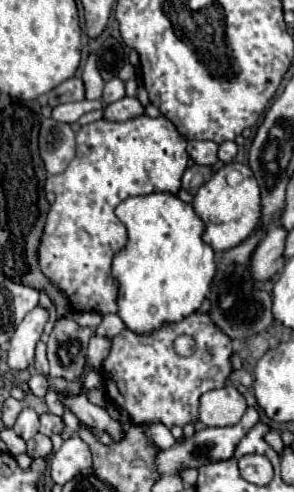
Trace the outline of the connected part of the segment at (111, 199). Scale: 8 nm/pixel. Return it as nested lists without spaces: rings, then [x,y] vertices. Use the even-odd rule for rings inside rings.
[[[140,116],[126,122],[110,122],[110,120],[96,120],[86,124],[76,134],[76,158],[70,166],[46,180],[46,190],[56,194],[56,200],[48,212],[44,236],[38,248],[40,270],[68,296],[72,312],[100,312],[110,314],[116,312],[116,286],[112,282],[112,258],[114,252],[126,244],[126,228],[114,214],[116,206],[126,200],[130,194],[144,196],[152,192],[180,192],[182,174],[188,164],[186,154],[186,140],[174,128],[174,124],[166,118],[150,118]]]

